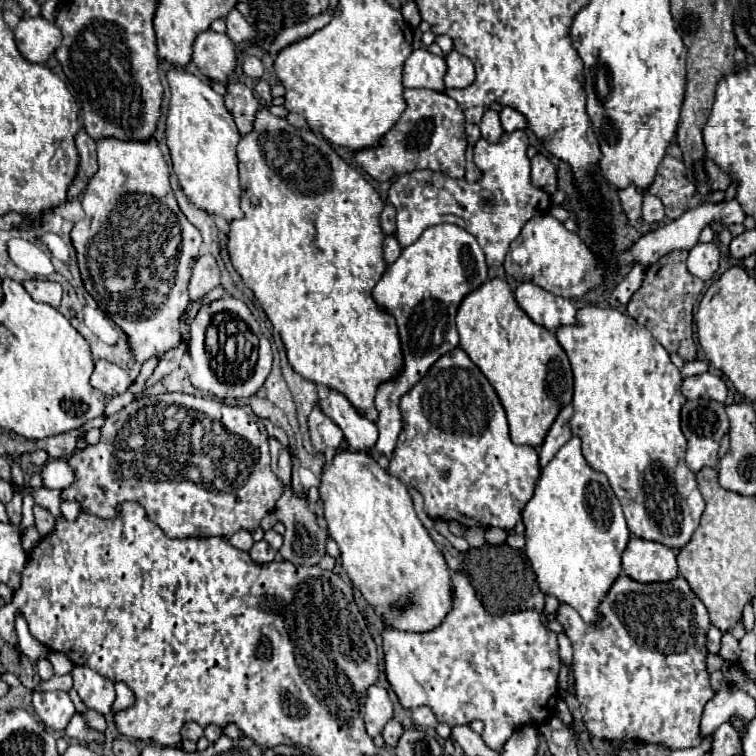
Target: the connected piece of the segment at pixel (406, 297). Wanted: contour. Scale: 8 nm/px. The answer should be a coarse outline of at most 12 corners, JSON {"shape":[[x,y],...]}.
{"shape":[[426,228],[374,286],[398,322],[400,376],[376,396],[374,452],[392,456],[406,394],[458,346],[486,280],[476,238]]}

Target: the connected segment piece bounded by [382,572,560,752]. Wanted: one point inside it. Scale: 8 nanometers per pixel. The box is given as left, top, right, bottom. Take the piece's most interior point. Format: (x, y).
(502, 671)

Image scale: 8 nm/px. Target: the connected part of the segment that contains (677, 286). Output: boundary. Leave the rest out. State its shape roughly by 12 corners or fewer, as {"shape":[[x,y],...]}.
{"shape":[[686,250],[644,272],[626,310],[668,352],[696,358],[692,308],[704,282]]}

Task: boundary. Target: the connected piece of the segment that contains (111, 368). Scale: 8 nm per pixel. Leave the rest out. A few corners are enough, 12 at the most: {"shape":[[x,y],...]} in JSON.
{"shape":[[96,360],[90,384],[106,396],[126,392],[132,378],[108,360]]}

